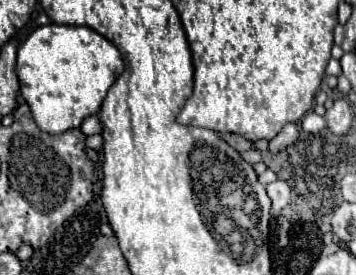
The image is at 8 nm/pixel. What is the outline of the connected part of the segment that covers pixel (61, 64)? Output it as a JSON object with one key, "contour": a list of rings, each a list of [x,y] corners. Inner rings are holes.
{"contour":[[[46,24],[36,28],[28,40],[18,48],[16,76],[20,80],[20,96],[32,110],[36,124],[48,134],[60,134],[70,128],[78,128],[86,116],[92,116],[100,110],[100,104],[110,90],[110,86],[124,72],[124,60],[118,48],[100,36],[96,30],[86,26],[58,26]]]}

